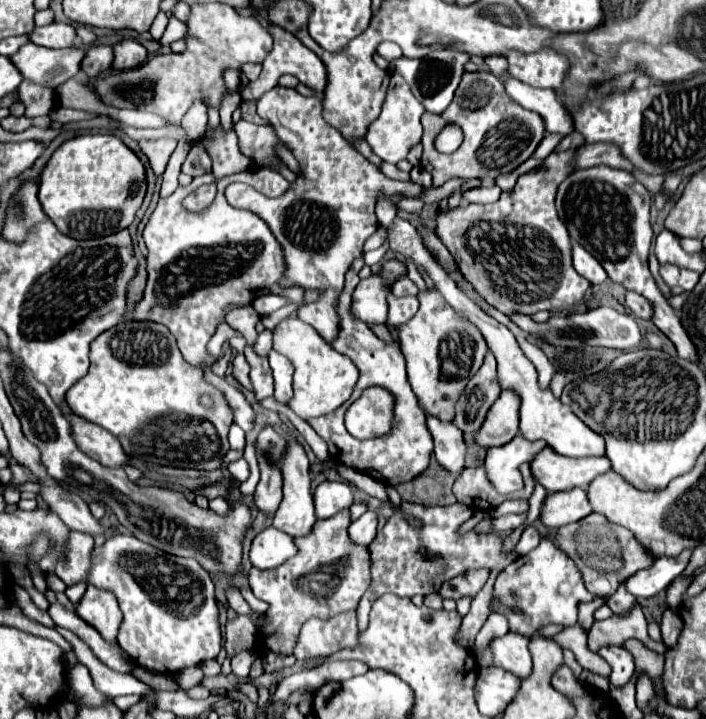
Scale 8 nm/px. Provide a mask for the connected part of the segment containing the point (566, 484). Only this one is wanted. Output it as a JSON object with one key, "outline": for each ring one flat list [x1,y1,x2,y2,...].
{"outline":[[545,446,537,458,531,462,533,478,547,490,547,492,559,492,559,490,571,490,575,486,587,488,589,482,607,472,611,468,611,462,603,458,569,458,563,454,557,454,553,448]]}

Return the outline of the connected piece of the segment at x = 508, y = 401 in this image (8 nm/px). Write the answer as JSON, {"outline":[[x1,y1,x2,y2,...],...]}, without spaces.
{"outline":[[503,392,489,408,485,422,481,424,481,430,475,434,475,444,479,444,481,448,503,446,511,442,517,432,519,432,519,396,515,392]]}

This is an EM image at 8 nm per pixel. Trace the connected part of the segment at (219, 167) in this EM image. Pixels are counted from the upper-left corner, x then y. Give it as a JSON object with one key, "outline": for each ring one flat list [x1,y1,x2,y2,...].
{"outline":[[205,128,205,134,201,138,203,148,213,160,213,176,225,178,229,174,237,174,241,170,247,170,247,166,253,166,251,158,243,156,237,146,237,134,233,130,223,132,223,128,211,130]]}

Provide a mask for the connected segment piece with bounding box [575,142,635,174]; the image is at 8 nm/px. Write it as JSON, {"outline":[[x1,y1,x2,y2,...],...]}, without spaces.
{"outline":[[597,142,597,144,583,144,577,150,575,156,575,168,591,168,591,166,599,166,599,164,607,164,613,168,623,168,629,174,635,172,633,164,621,154,621,150,617,150,617,146,613,146,611,142]]}

